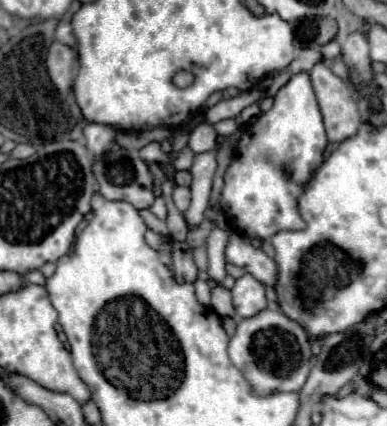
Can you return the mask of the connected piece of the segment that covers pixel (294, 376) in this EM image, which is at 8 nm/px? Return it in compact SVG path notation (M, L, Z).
M263 309L255 317L239 321L229 343L229 357L259 395L275 391L299 391L309 375L311 341L305 329L287 319L279 309Z

